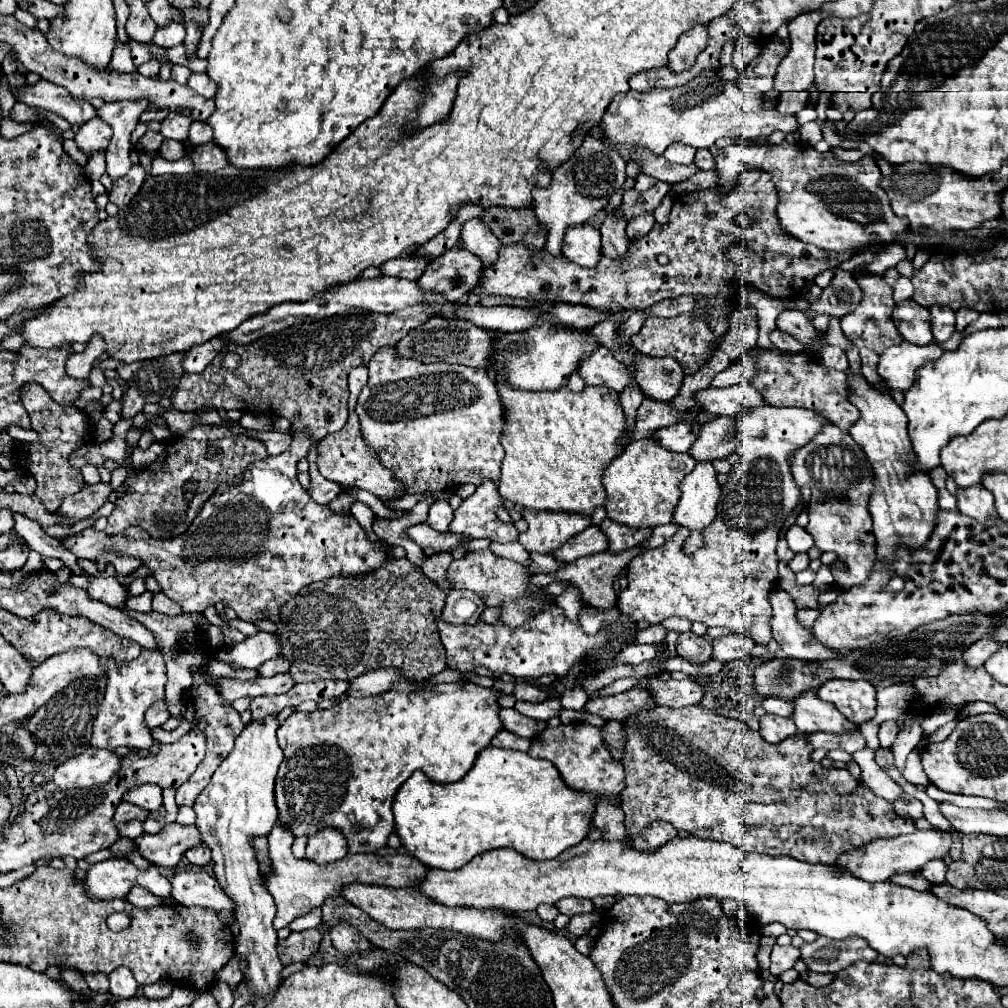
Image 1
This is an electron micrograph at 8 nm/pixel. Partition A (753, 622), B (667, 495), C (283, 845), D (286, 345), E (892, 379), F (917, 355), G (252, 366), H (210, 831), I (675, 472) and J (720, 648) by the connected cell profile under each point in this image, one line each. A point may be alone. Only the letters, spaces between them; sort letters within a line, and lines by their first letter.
A
B I
C
D G
E F
H
J

